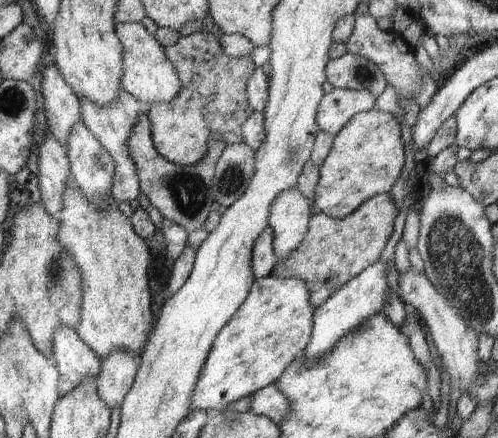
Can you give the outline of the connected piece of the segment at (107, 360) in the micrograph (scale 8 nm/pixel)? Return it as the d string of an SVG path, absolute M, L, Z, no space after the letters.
M116 349L110 352L107 357L101 359L101 369L95 378L97 393L99 397L115 412L115 406L121 406L126 394L131 389L134 377L138 370L137 359L132 353L122 349Z

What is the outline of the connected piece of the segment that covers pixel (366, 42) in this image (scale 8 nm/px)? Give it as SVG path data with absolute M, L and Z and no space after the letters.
M369 13L354 15L355 25L352 34L345 42L348 53L359 57L366 57L376 66L380 67L385 79L395 91L406 98L416 98L418 87L421 83L421 76L418 71L418 63L414 57L414 50L404 40L404 37L396 32L382 30L377 25L377 20Z

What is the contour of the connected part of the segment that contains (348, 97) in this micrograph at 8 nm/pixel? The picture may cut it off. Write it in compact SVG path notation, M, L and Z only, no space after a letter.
M333 89L324 94L316 113L320 130L335 137L359 112L375 108L375 98L369 90Z

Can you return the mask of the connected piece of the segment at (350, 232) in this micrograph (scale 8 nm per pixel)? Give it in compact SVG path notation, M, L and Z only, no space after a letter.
M389 193L365 200L355 211L352 211L352 214L341 219L333 219L327 214L314 211L300 246L277 263L271 272L271 277L304 281L310 304L313 310L317 309L340 290L341 286L378 262L392 234L398 213Z

